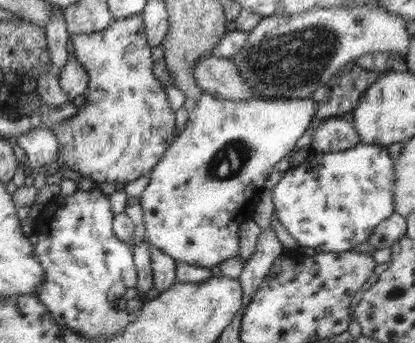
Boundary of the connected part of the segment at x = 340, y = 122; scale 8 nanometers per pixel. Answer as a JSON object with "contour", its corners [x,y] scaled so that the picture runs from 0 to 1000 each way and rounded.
{"contour":[[[822,341],[790,344],[773,356],[754,391],[752,443],[810,443],[846,434],[865,417],[865,391],[848,359]]]}

